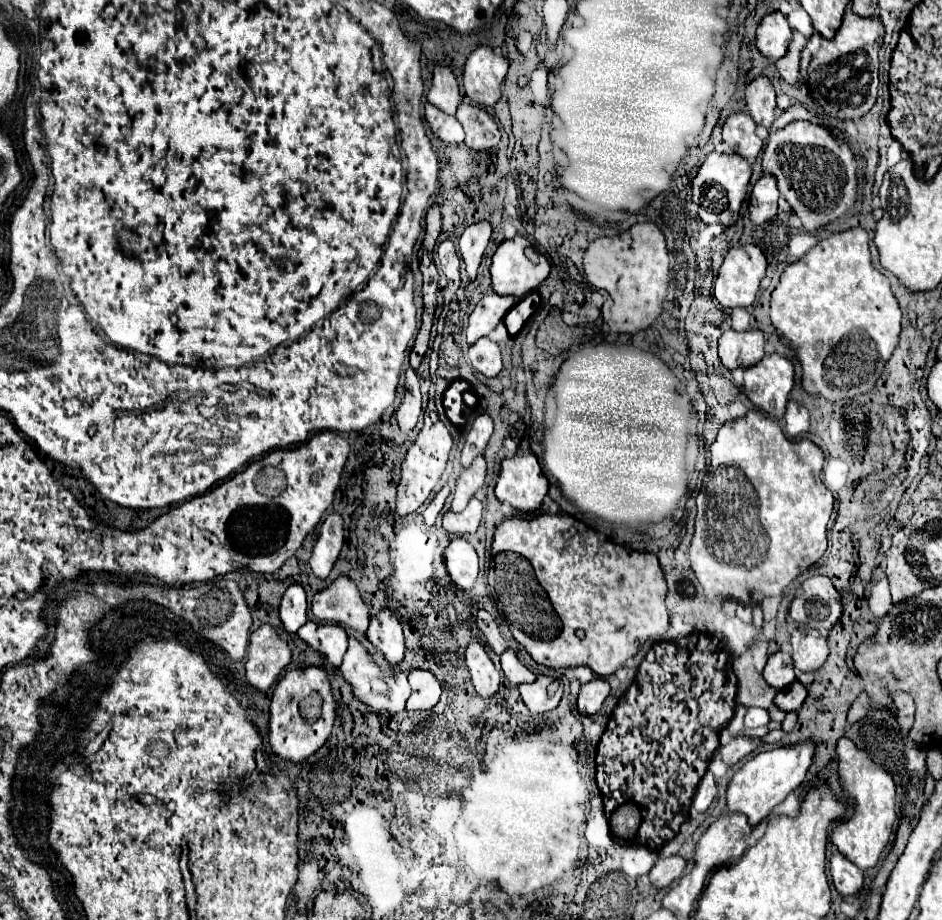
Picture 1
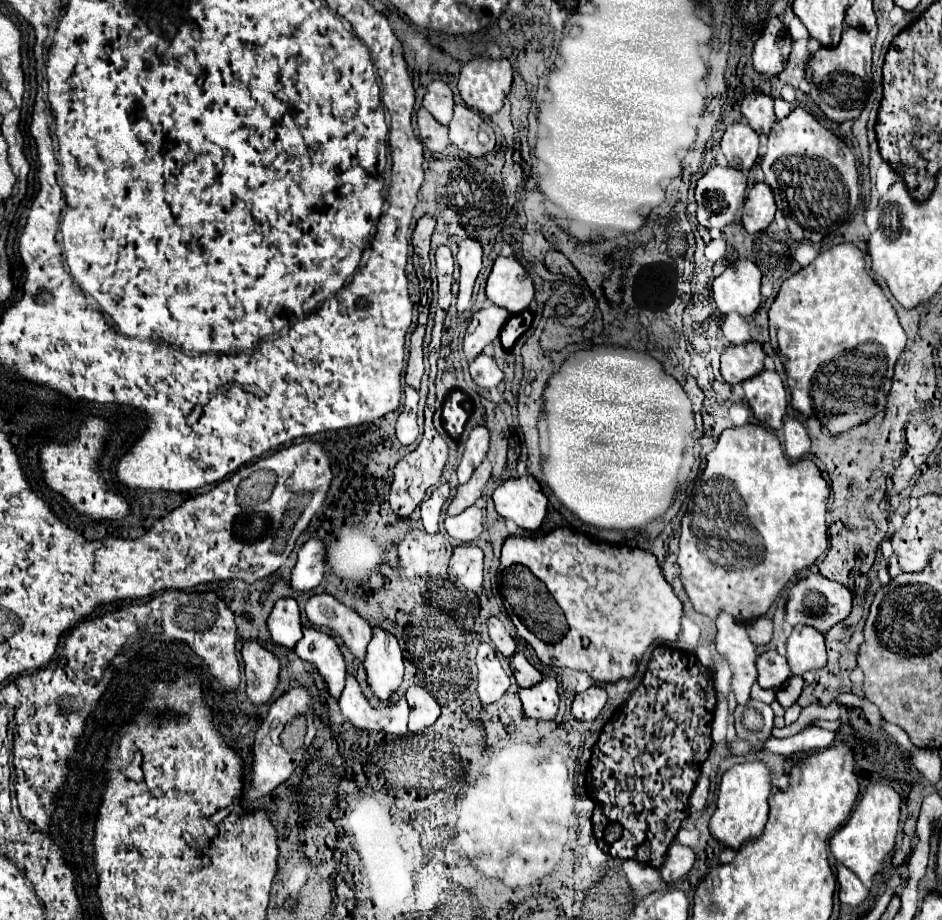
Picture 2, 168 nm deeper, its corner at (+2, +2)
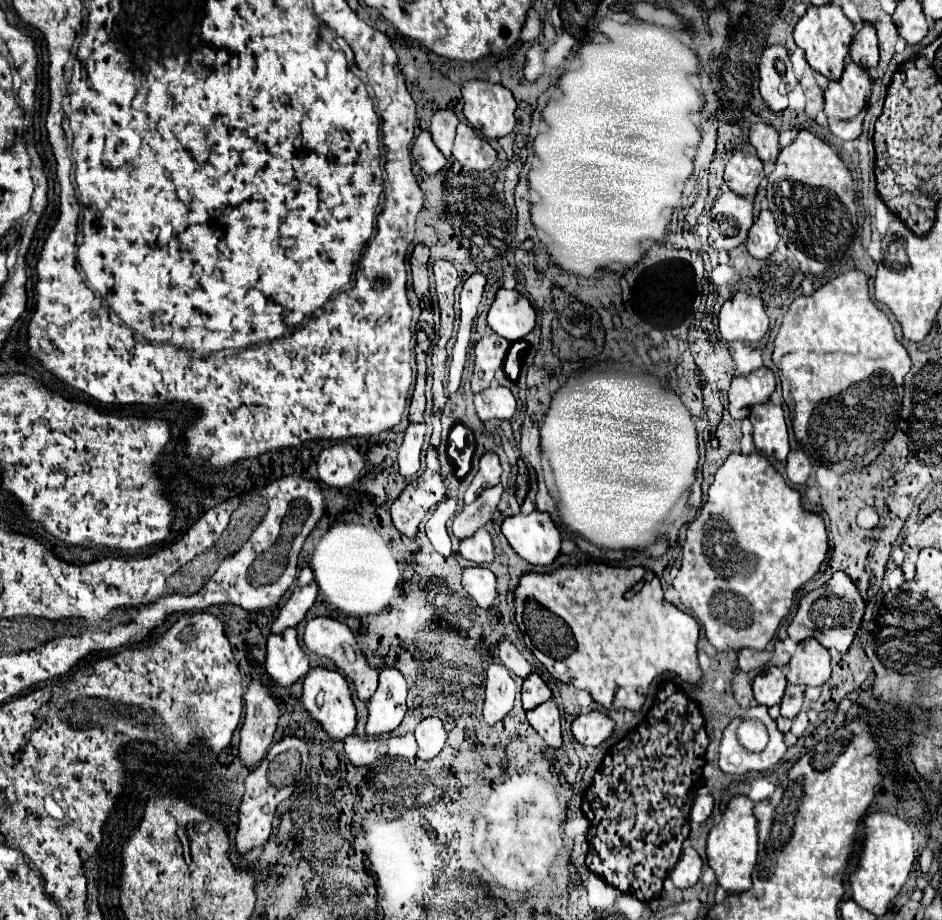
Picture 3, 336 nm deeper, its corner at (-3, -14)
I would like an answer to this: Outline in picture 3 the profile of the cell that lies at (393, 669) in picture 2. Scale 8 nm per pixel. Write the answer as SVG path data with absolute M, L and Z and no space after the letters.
M381 666L379 670L379 688L369 698L369 720L367 736L379 736L393 732L405 716L405 698L407 682L397 668Z

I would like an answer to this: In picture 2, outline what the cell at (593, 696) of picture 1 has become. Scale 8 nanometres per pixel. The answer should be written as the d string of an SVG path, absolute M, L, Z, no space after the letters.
M590 686L586 692L574 698L572 716L580 722L592 722L598 718L604 704L606 704L606 690L600 686Z

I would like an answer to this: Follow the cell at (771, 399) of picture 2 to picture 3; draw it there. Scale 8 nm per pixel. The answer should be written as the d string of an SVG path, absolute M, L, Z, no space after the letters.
M771 400L765 404L757 404L751 408L749 420L753 424L753 442L755 446L765 454L771 456L779 462L785 462L787 454L789 454L789 434L787 434L787 422L785 422L785 412L781 404L773 404Z

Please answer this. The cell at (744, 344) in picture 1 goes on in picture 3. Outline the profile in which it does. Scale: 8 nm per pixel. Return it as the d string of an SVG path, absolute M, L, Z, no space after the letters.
M759 368L745 376L733 376L729 388L731 416L743 420L745 416L749 416L751 406L767 402L773 390L775 390L775 376L769 368Z

